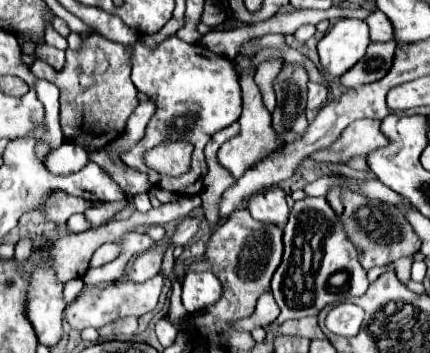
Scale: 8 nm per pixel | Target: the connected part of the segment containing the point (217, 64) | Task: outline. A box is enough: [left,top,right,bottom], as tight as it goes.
[121,37,241,195]

